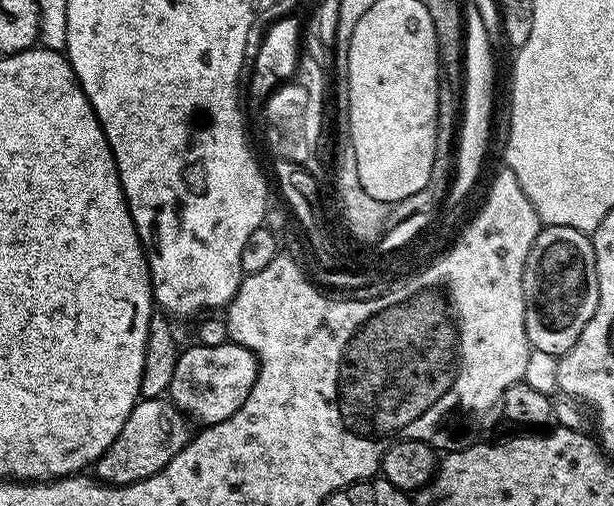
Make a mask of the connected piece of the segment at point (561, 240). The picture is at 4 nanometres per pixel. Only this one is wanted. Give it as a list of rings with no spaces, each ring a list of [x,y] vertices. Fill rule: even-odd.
[[[572,226],[539,227],[536,242],[532,242],[532,250],[528,250],[528,258],[524,262],[524,318],[526,333],[531,349],[535,352],[562,356],[580,338],[584,326],[596,314],[598,305],[598,283],[596,282],[596,258],[594,257],[594,241],[580,230],[572,230]]]

